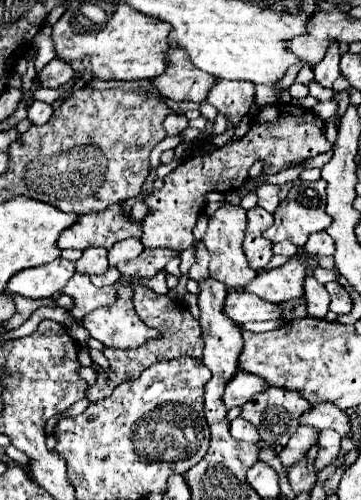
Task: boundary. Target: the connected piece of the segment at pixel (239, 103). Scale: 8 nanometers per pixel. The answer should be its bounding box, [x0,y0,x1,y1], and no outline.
[207,78,255,122]

